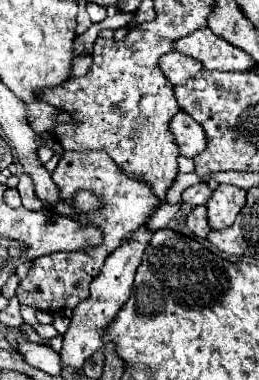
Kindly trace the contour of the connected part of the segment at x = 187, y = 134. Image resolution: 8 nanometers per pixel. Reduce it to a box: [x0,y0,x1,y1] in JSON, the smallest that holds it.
[171,112,207,158]

